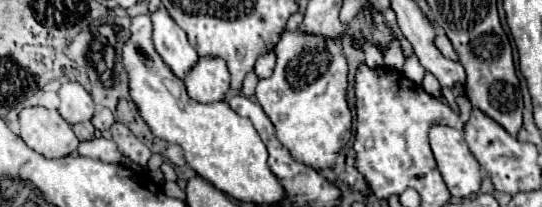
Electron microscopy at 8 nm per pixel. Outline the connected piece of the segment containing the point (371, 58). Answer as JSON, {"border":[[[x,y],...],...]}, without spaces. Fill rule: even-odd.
{"border":[[[361,42],[359,46],[361,46],[363,52],[365,52],[365,62],[367,62],[369,68],[383,68],[383,66],[385,66],[385,64],[383,64],[383,54],[381,54],[373,44]]]}

